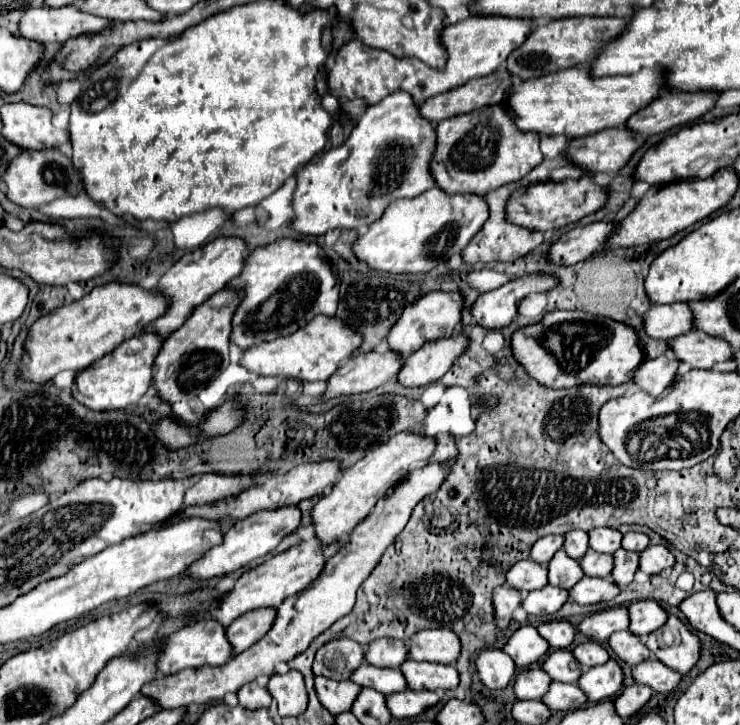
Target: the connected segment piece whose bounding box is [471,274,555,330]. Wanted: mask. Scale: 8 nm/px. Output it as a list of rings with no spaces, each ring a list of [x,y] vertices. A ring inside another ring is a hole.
[[[523,276],[509,280],[497,290],[481,294],[471,306],[471,316],[475,324],[497,330],[509,326],[509,322],[517,316],[517,302],[533,292],[547,292],[547,288],[555,286],[551,276]]]

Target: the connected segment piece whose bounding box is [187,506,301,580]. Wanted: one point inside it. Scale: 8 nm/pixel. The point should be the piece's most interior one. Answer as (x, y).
(258, 535)

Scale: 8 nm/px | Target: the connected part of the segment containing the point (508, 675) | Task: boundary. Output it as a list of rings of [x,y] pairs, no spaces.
[[[499,648],[481,650],[479,656],[475,658],[475,668],[479,672],[481,682],[491,690],[505,688],[515,676],[515,664],[511,656],[507,656]]]

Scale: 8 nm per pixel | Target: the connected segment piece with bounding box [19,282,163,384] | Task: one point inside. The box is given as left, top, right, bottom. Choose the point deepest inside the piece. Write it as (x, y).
(69, 338)

